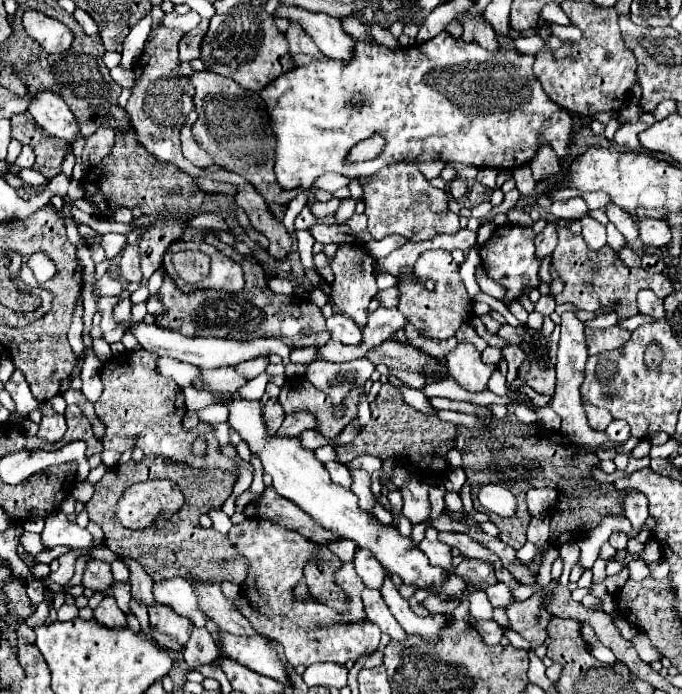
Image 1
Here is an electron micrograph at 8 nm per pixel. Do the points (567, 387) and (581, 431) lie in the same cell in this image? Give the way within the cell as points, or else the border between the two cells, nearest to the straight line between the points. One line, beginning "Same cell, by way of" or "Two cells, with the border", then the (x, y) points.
Same cell, by way of (574, 409)

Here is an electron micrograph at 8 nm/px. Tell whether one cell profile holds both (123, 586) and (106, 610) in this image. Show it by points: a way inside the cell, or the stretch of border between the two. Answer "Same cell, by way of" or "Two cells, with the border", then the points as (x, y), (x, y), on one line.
Two cells, with the border (107, 596), (114, 597), (118, 607), (126, 614)

